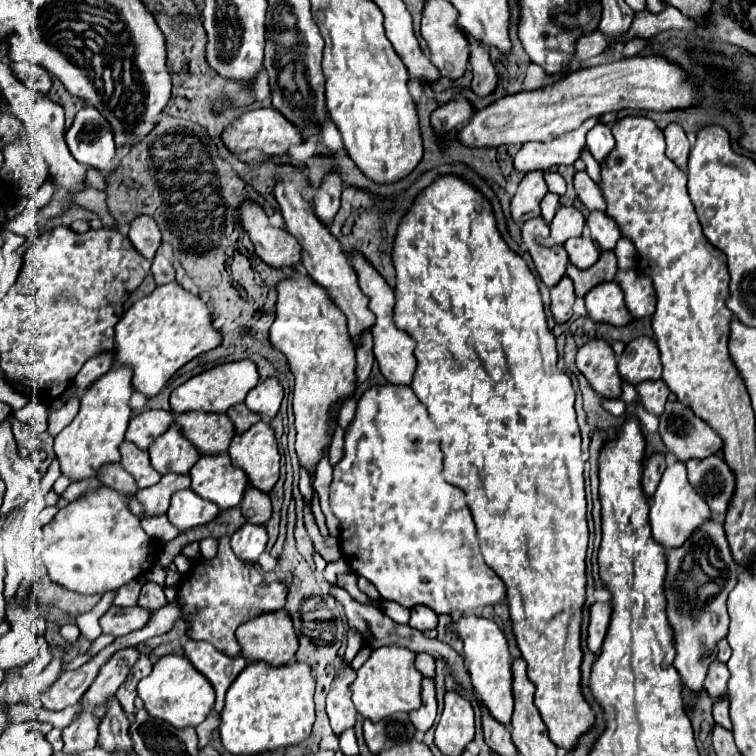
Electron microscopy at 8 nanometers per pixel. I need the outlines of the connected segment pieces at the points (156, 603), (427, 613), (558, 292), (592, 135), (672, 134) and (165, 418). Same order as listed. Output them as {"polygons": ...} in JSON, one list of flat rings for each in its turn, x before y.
{"polygons":[[[146,582,146,584,142,586,138,606,148,608,150,612,156,612,156,610,160,610,164,604,166,604,164,588,162,588,162,586,158,586,158,584,154,584,154,582]],[[414,606,412,610,412,616,410,616,410,626,412,628,416,628,416,630,432,630,432,628,436,628,436,624,438,624,438,616,436,616,436,612,432,612,428,606]],[[564,276,550,292,550,310,556,320,556,324,564,324,572,316,572,306,574,306,574,286,568,276]],[[596,124,596,126,588,132,586,140,588,140,588,150,590,150,590,154,596,158,598,164,602,164,604,158,608,158,608,154,610,154,612,148,614,148,614,136,612,136,612,132,610,132,610,128,608,128,606,124]],[[670,124,664,130,666,138,666,156,682,170,686,170,688,164,688,154,690,154,690,142,684,134,684,130,678,124]],[[144,410,142,414,136,414,130,418,130,424,126,430,126,440,136,444,138,448,146,450,156,436,160,436,168,430,170,424,172,424,172,412]]]}

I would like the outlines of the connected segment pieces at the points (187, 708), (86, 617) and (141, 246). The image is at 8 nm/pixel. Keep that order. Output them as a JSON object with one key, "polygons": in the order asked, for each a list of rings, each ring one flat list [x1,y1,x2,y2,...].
{"polygons":[[[168,654,162,656,154,668,152,674,140,680,138,684,138,696,144,702,144,708,150,712,150,716,156,716,160,720,166,720,168,724,176,728,186,726,198,726,206,720,214,706,214,688,206,680,204,674,200,674,192,662,186,656]],[[116,590,106,592,90,612,79,615,76,618,77,626,80,628,82,635,88,640,93,641,101,635,102,630,99,619,113,605,115,594]],[[138,216,132,226,130,226,130,234,128,234,132,246,148,260,154,258,158,246,160,246,160,230,156,226,156,222,148,216]]]}

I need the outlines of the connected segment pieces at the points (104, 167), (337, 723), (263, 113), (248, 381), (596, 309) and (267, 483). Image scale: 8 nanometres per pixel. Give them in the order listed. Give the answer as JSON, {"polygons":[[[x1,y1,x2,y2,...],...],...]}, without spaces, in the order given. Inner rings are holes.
{"polygons":[[[84,106,76,114,70,130,66,132,66,144,80,164,98,168,106,174,116,170,116,146,112,128,96,108]],[[340,666,334,686,328,692,326,698,326,714,330,718,330,726,336,736,340,736,344,730,354,728,356,722,356,708,350,700,350,684,354,682,356,672,350,666]],[[262,108,262,110,242,112,232,124,228,124,228,128,224,128,222,142,236,156,240,156,252,148,260,150,266,156,280,156,288,150,288,146,302,144,302,138,300,138,300,132,296,130,296,126,292,126,278,110]],[[240,360,240,362,228,362,214,366,212,370,206,370,182,386,178,386,170,394,170,406,176,414,188,412,188,410,204,410,204,412,226,412,230,406,244,402,246,394,260,382,256,364,252,360]],[[616,282,598,284,584,296,588,316,594,322,606,322,612,326,626,326,634,320,624,304,624,292]],[[258,422,244,434,236,434,230,442,232,464,248,474,252,486,262,492,270,492,278,482,280,452,274,430,268,422]]]}

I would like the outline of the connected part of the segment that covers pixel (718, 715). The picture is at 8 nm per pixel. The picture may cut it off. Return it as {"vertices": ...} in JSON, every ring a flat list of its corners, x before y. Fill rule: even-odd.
{"vertices":[[720,700,718,704,714,704,714,720,716,720,716,724,732,730,732,722,730,722,730,714,728,714,728,700]]}

